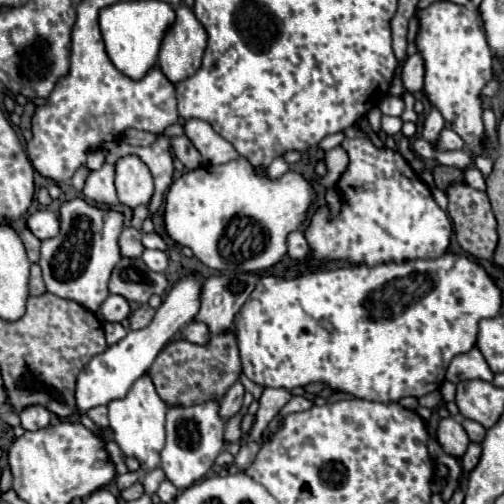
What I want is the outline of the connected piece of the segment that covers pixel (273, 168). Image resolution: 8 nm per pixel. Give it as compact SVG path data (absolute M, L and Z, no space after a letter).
M275 157L273 161L271 161L271 165L267 167L267 175L269 177L273 177L273 179L277 179L277 177L281 177L283 173L287 173L289 171L289 165L285 163L285 159L283 157Z

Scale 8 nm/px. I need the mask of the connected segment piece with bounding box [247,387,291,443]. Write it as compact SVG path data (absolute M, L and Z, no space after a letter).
M285 387L279 389L265 389L261 399L259 399L259 411L257 411L257 421L247 437L247 441L261 443L261 435L267 427L267 423L285 407L285 403L291 399L291 391Z

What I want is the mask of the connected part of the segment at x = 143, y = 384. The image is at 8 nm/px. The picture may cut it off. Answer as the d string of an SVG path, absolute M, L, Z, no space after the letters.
M145 373L143 377L139 377L133 383L127 397L111 401L107 407L109 407L109 427L113 429L115 443L121 447L121 451L127 457L135 457L141 463L139 471L119 475L115 479L119 491L123 491L123 489L131 487L133 483L137 483L145 473L149 473L151 469L155 469L159 465L159 453L161 453L161 449L165 445L165 411L167 411L167 403L157 395L149 373Z

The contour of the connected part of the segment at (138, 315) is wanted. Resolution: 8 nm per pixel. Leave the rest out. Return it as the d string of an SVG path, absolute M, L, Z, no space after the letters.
M141 305L137 311L131 313L129 321L131 321L131 327L129 329L143 329L149 325L149 321L153 319L155 315L155 309L151 309L149 305Z

